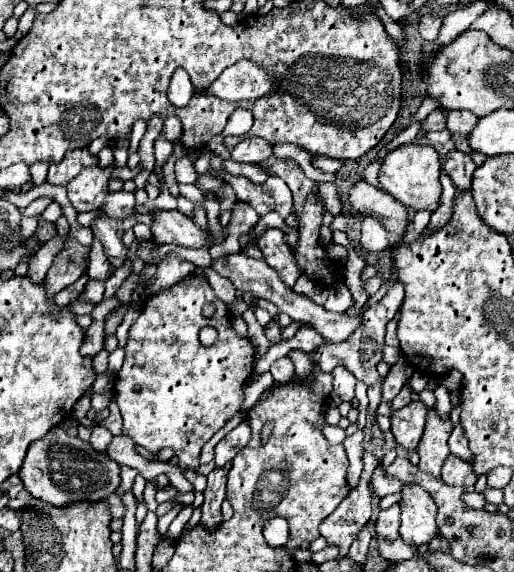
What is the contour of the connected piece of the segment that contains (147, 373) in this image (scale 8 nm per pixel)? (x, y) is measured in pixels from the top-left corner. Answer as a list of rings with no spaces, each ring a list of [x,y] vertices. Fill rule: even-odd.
[[[187,276],[173,284],[171,288],[159,290],[145,298],[141,314],[129,328],[125,360],[115,378],[115,402],[123,416],[123,434],[127,434],[137,446],[157,454],[163,448],[173,448],[181,470],[197,470],[201,448],[211,440],[211,436],[223,428],[223,424],[239,412],[243,400],[245,382],[253,374],[255,350],[247,338],[235,334],[231,326],[231,316],[213,316],[203,318],[201,308],[205,304],[215,304],[219,310],[219,298],[211,290],[209,282],[203,276]],[[203,326],[213,326],[217,330],[217,340],[213,346],[205,348],[199,342],[199,330]],[[141,386],[139,392],[133,388]]]

